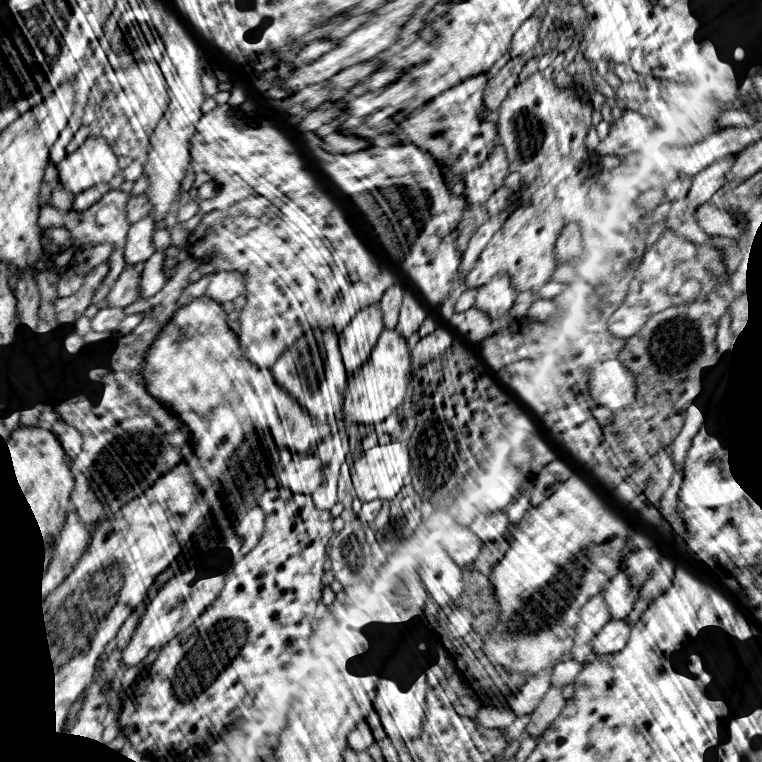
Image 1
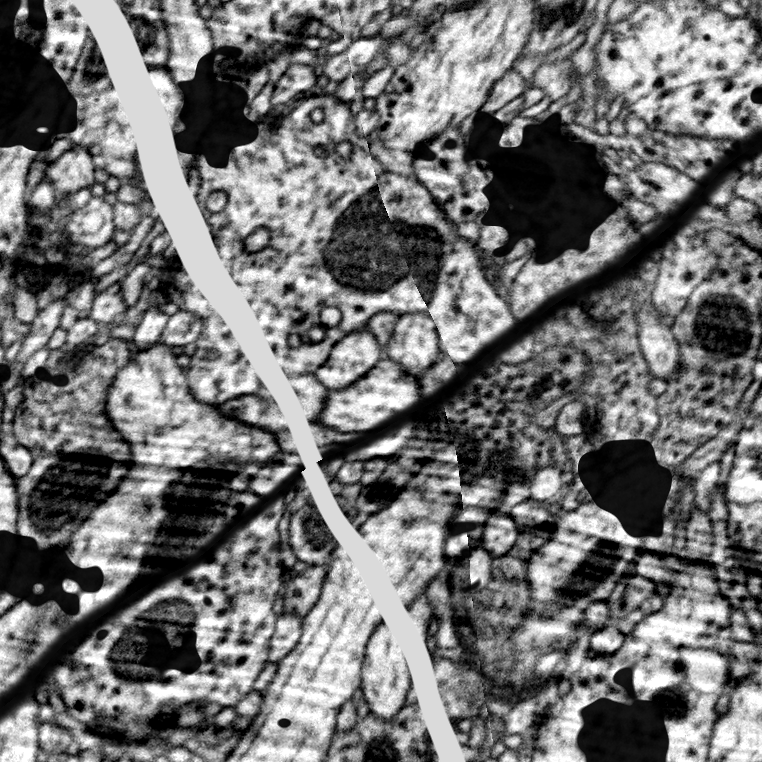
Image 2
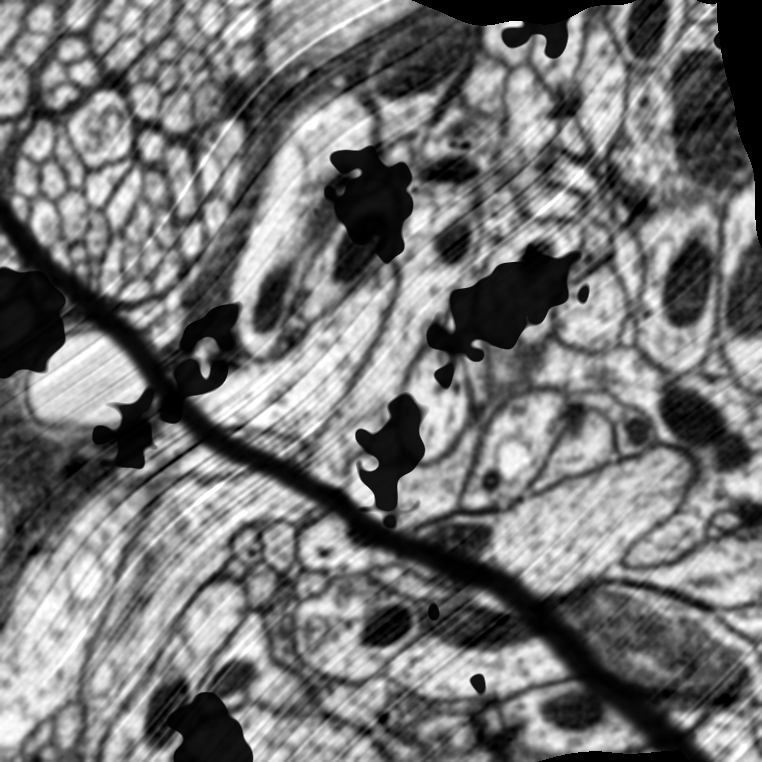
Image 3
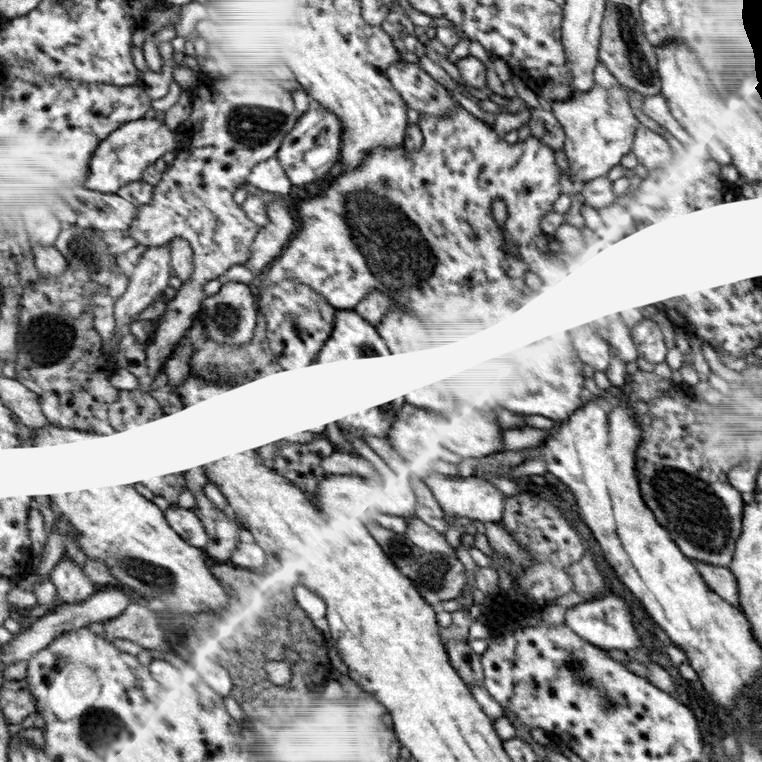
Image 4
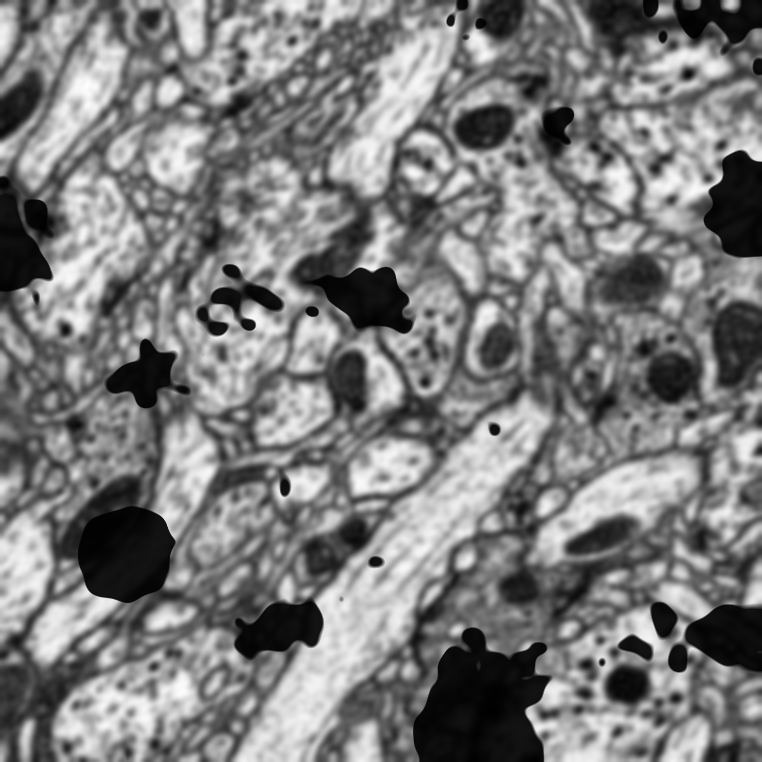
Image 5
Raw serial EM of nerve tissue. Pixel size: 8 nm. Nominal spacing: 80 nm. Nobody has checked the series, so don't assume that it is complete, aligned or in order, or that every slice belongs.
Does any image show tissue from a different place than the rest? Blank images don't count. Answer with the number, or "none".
3

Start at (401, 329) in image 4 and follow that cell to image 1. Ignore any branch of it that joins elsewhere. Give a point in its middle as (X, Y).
(359, 339)

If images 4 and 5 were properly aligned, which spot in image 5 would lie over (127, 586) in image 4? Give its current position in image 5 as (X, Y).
(603, 556)

